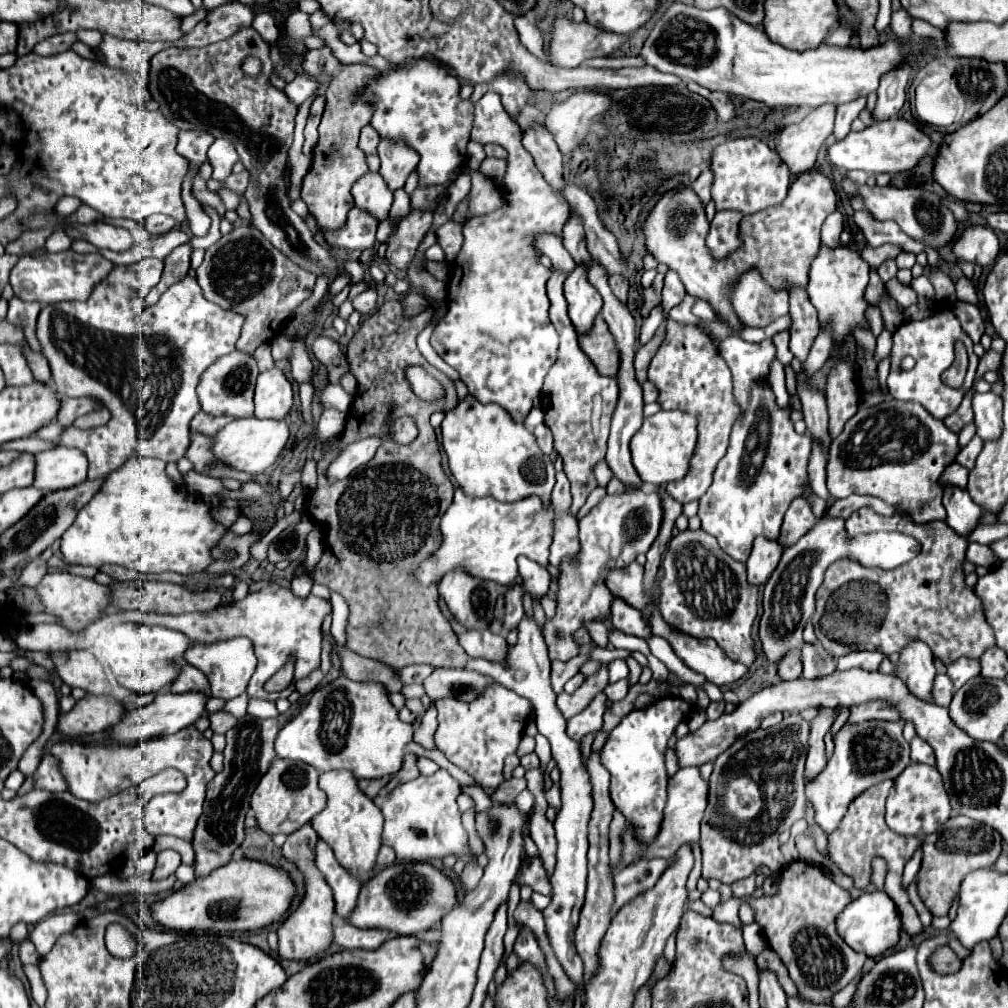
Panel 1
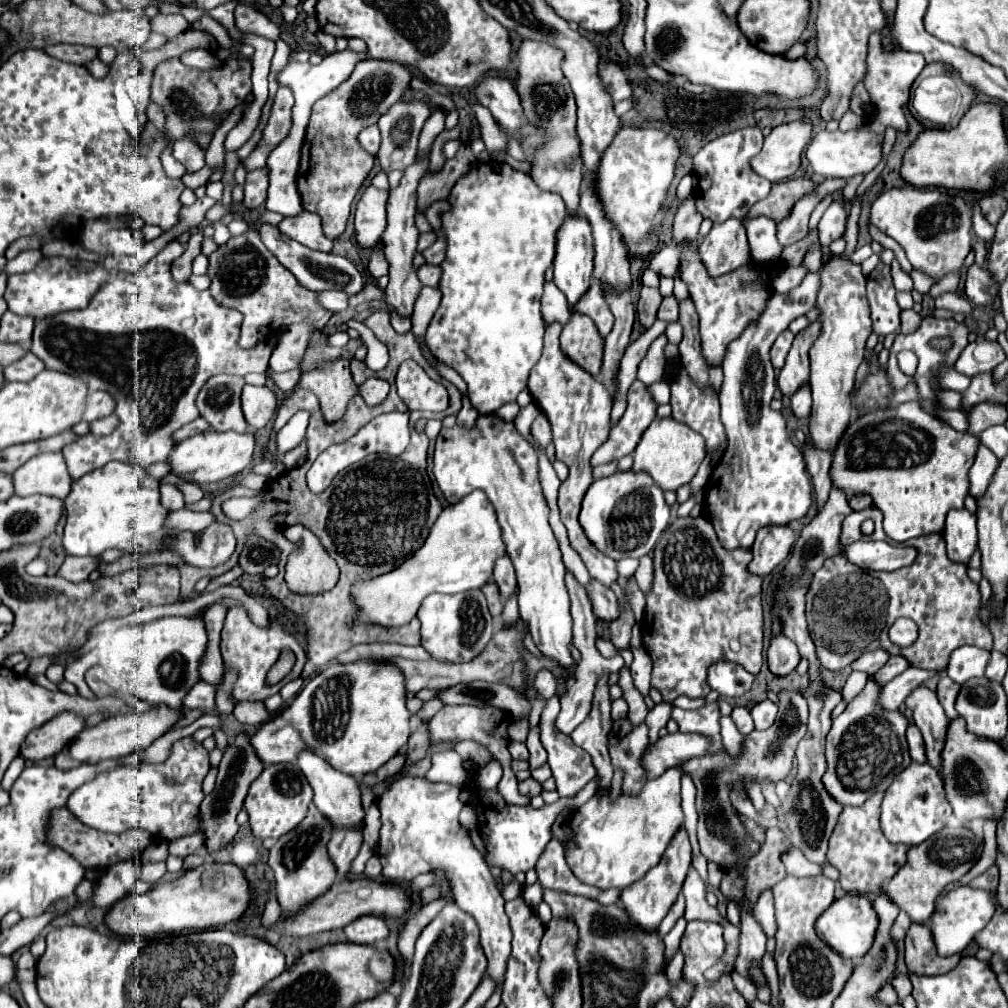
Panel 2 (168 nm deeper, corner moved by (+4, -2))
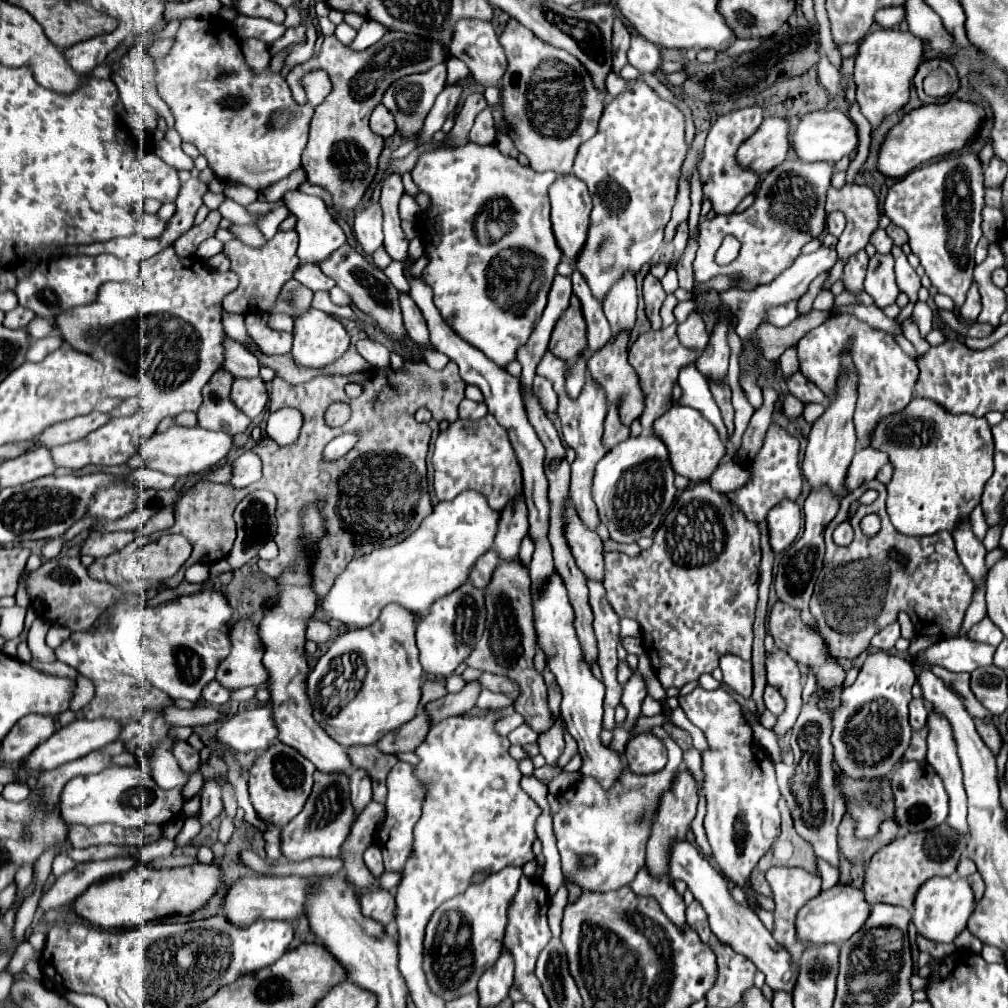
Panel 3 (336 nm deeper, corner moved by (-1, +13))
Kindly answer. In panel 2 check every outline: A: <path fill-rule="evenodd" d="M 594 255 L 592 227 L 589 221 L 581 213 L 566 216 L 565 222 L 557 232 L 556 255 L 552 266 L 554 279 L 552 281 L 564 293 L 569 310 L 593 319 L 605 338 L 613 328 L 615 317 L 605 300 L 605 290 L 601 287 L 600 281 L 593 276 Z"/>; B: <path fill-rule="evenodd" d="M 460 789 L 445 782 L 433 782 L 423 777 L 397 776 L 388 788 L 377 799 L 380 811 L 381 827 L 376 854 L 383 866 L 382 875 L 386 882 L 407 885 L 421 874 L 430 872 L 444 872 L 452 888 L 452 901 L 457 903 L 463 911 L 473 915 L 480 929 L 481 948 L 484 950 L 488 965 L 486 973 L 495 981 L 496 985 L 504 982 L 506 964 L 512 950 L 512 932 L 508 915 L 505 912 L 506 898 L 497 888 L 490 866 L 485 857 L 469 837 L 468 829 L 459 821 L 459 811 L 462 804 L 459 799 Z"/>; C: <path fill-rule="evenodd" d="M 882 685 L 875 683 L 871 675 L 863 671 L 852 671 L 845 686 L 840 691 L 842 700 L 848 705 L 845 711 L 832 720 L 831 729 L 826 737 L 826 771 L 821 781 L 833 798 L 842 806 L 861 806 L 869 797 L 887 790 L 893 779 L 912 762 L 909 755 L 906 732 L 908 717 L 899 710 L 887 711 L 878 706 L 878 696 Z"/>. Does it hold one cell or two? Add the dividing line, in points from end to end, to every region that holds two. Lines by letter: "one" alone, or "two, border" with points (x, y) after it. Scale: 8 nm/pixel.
A: two, border (594, 278), (576, 304), (576, 311)
B: one
C: two, border (870, 677), (864, 687), (848, 704)

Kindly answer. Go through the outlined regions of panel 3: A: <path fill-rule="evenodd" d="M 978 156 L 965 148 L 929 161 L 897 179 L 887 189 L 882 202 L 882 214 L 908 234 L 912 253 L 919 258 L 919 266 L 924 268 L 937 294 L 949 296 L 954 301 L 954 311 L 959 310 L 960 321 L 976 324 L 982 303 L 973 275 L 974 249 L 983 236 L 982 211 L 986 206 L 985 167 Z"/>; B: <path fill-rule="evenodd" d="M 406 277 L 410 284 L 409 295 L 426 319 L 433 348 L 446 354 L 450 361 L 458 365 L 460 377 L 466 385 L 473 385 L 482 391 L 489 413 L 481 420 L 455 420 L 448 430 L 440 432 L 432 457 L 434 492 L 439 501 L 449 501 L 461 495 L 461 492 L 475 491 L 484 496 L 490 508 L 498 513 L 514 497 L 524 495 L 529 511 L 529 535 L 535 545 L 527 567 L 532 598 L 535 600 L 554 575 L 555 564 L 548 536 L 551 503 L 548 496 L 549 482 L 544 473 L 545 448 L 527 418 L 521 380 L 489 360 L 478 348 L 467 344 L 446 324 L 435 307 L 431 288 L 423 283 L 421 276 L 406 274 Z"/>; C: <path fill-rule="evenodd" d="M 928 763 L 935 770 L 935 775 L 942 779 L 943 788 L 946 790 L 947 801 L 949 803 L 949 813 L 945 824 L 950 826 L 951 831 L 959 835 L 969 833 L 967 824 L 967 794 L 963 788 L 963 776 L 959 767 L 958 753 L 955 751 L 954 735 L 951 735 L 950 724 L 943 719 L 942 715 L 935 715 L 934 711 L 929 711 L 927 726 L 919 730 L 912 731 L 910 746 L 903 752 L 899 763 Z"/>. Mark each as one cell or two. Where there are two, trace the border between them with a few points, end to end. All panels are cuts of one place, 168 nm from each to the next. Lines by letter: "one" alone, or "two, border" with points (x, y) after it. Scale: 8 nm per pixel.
A: two, border (974, 283), (968, 288), (966, 297), (959, 310)
B: two, border (489, 414), (506, 431), (513, 452), (517, 457), (518, 466), (521, 470), (522, 493)
C: two, border (927, 726), (926, 743), (925, 760)

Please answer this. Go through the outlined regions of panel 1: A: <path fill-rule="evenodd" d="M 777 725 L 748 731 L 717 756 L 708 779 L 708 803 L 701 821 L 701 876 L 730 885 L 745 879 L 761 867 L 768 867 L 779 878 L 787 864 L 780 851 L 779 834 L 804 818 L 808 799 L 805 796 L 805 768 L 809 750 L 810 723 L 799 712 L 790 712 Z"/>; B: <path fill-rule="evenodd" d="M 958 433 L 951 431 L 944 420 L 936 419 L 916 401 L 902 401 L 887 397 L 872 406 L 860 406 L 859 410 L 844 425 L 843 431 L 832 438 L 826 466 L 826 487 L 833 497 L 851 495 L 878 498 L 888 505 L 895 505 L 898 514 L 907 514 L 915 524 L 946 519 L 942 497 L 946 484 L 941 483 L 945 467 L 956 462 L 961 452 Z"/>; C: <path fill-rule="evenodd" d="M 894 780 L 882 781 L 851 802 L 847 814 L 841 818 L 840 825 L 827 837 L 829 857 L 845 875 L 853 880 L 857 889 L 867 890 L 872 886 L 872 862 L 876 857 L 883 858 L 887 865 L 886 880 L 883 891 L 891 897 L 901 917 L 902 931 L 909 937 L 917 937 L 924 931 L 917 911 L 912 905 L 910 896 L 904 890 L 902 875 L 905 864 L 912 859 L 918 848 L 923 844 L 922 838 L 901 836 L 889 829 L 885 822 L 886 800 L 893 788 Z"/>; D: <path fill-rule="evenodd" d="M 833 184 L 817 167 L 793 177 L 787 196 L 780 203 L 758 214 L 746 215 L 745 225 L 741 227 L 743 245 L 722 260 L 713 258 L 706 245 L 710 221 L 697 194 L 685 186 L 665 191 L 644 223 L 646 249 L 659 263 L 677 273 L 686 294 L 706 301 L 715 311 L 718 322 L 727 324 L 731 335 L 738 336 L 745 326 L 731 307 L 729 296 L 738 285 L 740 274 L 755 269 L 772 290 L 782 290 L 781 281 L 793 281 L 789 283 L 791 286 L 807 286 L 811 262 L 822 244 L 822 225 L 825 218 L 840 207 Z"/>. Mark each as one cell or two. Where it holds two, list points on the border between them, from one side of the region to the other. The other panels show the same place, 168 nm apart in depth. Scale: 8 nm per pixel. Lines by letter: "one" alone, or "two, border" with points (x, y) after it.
A: one
B: one
C: one
D: one

